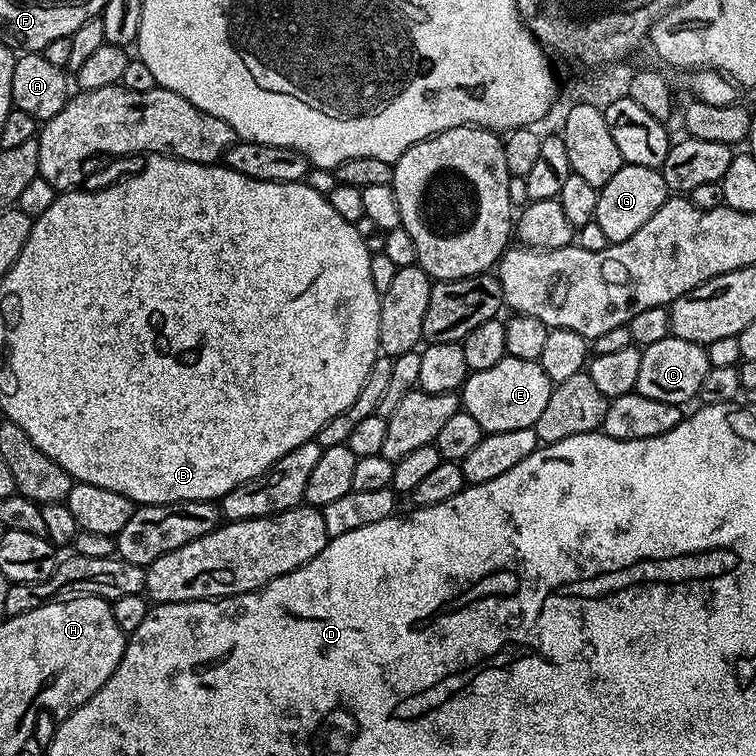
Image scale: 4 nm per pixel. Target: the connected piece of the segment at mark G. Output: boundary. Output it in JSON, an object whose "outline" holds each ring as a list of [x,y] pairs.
{"outline":[[[623,163],[621,168],[597,191],[597,206],[594,220],[602,228],[609,244],[626,242],[670,199],[663,171],[650,166],[634,166]]]}

